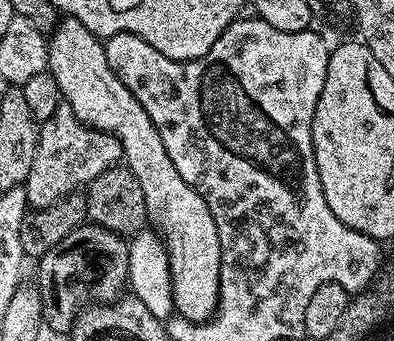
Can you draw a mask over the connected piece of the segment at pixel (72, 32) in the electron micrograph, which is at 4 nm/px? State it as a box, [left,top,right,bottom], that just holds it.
[46,16,221,322]

